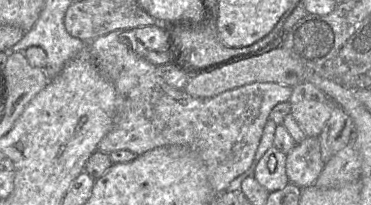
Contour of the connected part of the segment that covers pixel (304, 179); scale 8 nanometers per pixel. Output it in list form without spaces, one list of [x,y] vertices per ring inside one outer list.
[[[306,136],[286,154],[286,174],[300,188],[316,181],[325,166],[318,137]]]

